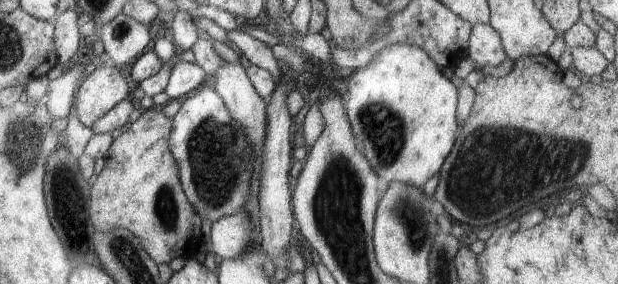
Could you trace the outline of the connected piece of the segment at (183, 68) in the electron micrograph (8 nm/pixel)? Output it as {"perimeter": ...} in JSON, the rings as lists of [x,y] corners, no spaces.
{"perimeter":[[[179,59],[171,64],[168,82],[163,92],[168,95],[169,100],[173,100],[205,82],[208,82],[208,77],[201,67]]]}

